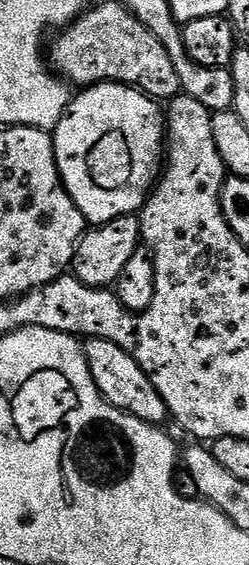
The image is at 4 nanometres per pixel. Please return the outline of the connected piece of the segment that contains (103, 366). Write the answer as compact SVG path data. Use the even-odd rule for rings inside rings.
M97 337L87 338L83 342L83 347L86 363L90 367L90 375L100 394L111 405L118 407L124 413L142 419L142 423L163 426L169 420L168 408L162 395L158 395L158 391L154 387L154 383L150 383L146 371L142 371L142 367L138 367L138 363L134 363L134 359L130 355L126 355L126 351L122 351L122 347Z

